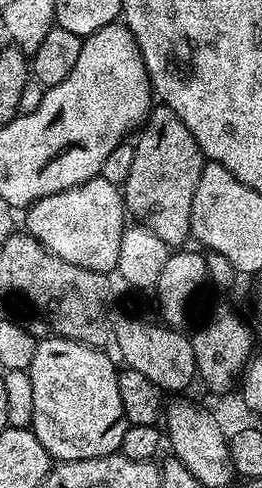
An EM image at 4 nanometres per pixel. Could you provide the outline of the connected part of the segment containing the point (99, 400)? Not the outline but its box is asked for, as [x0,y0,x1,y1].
[29,336,129,461]

